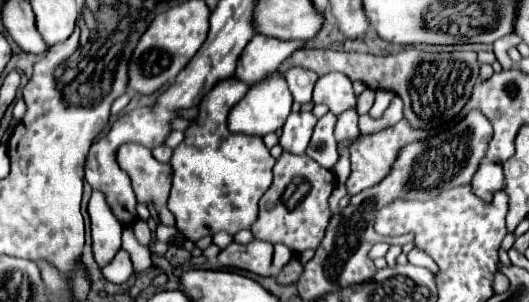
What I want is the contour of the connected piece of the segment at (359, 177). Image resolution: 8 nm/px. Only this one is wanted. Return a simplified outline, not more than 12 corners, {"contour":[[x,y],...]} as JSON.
{"contour":[[407,119],[355,141],[347,193],[373,187],[389,173],[409,141],[437,130],[414,129]]}

